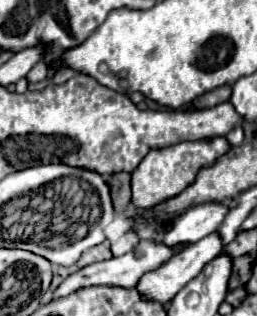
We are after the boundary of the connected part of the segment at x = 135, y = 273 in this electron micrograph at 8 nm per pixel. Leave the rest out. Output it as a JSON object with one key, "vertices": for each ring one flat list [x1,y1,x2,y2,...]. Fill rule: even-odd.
{"vertices":[[139,240,139,244,127,252,125,256,121,258,111,258,111,260,105,260,105,262,95,262,95,264,89,264,85,268,81,268,79,272,71,274,57,290,55,290,55,298,61,298,61,296,67,296,83,286,99,286,99,284,105,284,105,286,121,286,121,288,133,288,137,286,137,282,141,280,143,274,147,272,153,272,157,270,159,266,163,266,175,252,179,250,169,250,169,246,161,246,161,242,153,242,153,240]]}

